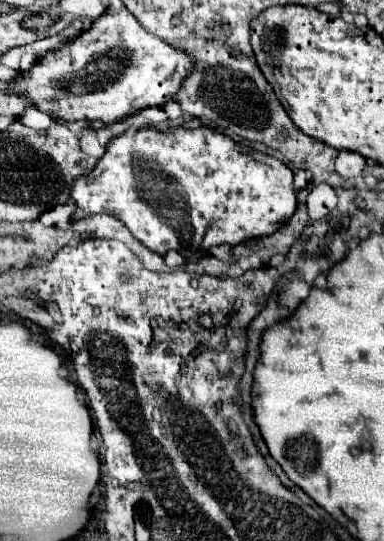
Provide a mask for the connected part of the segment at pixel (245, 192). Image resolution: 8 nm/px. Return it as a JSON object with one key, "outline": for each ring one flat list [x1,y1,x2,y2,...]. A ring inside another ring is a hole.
{"outline":[[132,125,108,143,104,157,90,175,74,181,70,197,88,215,110,213,118,217,150,251,166,255,166,251,174,249,186,257,190,249,206,251,212,245,238,245,246,239,272,235,294,215,298,205,292,171,282,161,266,153,258,155,254,149,246,153,246,149,228,135,210,127,172,127,168,131,158,131,154,127],[140,183,146,183,146,193,140,191]]}

